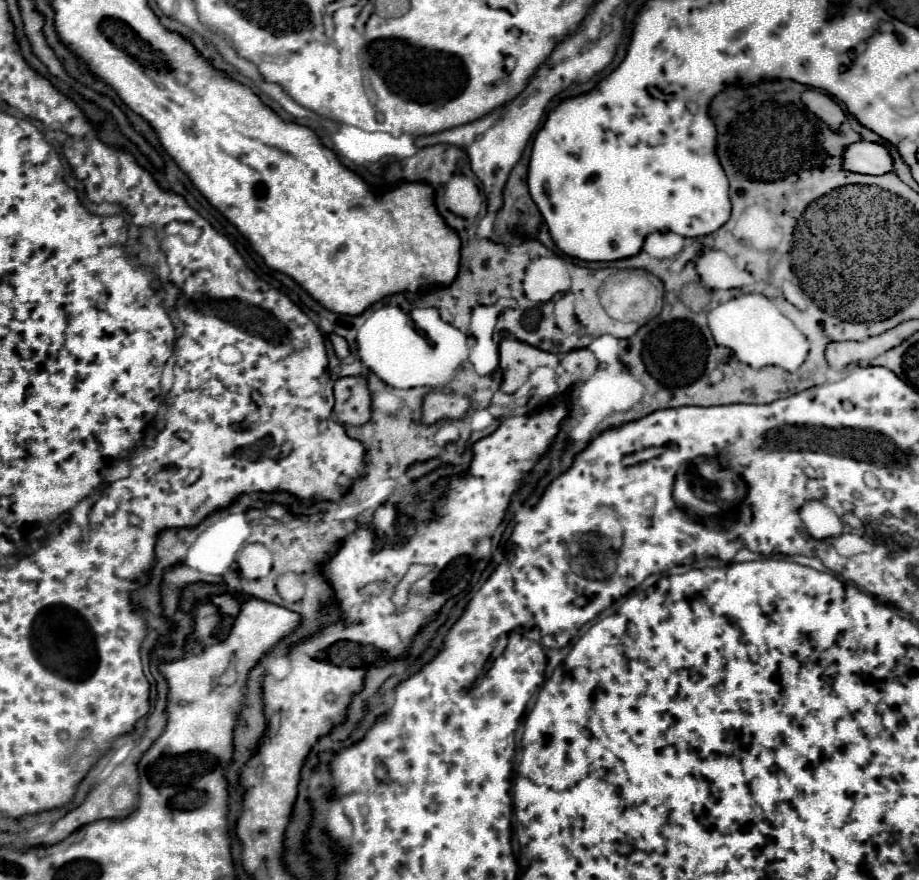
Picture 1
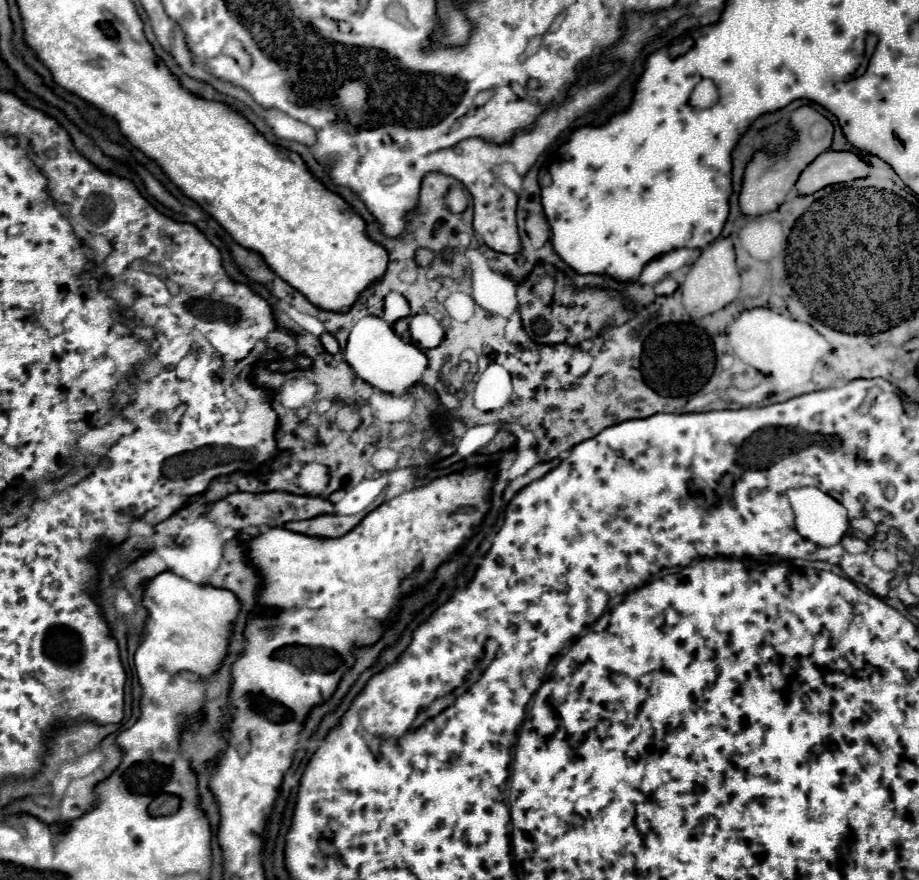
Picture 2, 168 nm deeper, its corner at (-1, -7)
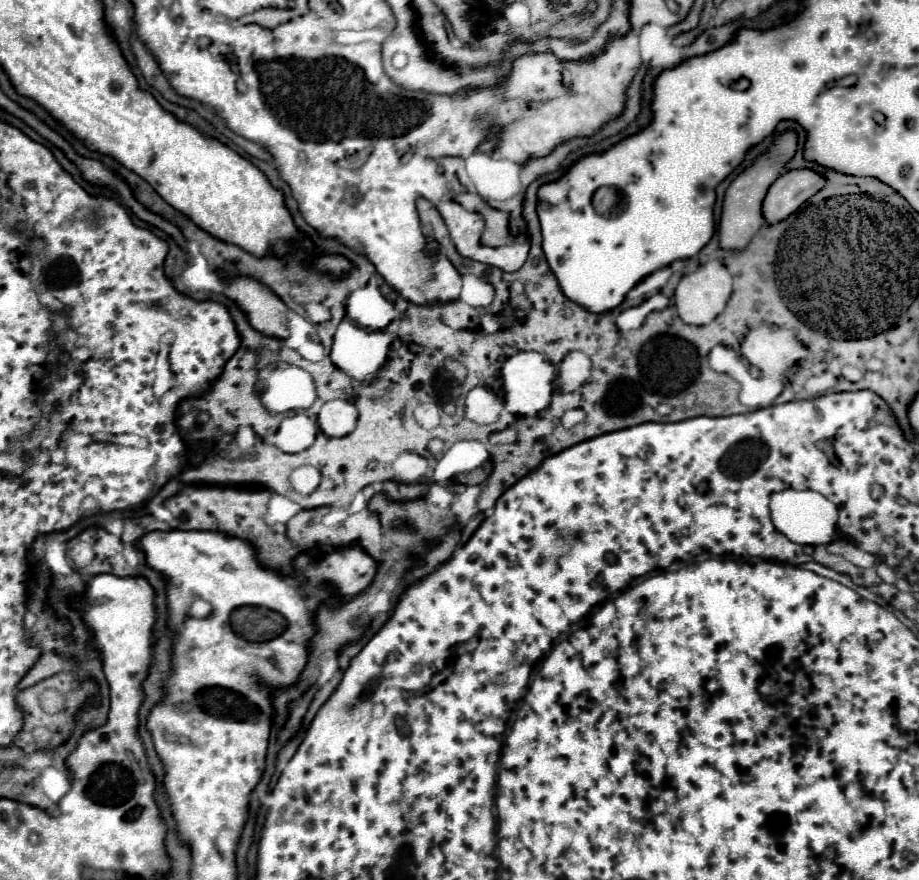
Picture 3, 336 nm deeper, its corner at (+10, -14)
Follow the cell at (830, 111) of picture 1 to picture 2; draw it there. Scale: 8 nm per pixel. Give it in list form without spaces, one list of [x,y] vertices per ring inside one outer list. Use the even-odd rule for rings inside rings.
[[[802,105],[796,111],[792,111],[790,123],[798,131],[798,139],[794,141],[794,145],[790,147],[790,151],[784,157],[772,157],[772,155],[764,153],[764,151],[758,151],[754,155],[754,159],[748,163],[748,167],[746,167],[744,183],[742,183],[742,191],[740,191],[740,209],[746,215],[760,215],[760,213],[772,211],[778,205],[782,205],[786,201],[788,193],[794,189],[800,173],[820,153],[824,153],[832,145],[834,125],[824,115],[820,115],[814,107]]]

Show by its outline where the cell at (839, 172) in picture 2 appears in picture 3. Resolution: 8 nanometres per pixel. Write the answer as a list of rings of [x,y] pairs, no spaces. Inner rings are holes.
[[[789,170],[781,174],[769,188],[763,204],[767,224],[789,218],[805,200],[825,186],[825,180],[813,170]]]

